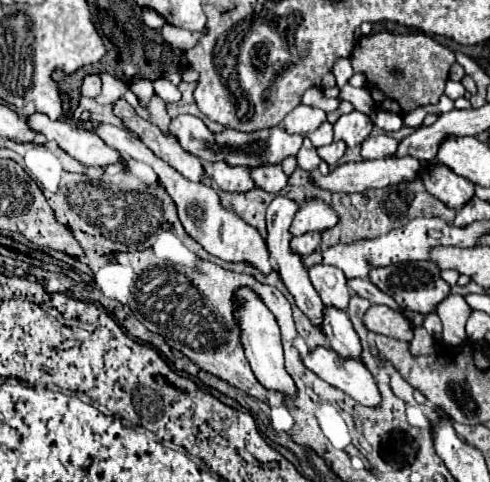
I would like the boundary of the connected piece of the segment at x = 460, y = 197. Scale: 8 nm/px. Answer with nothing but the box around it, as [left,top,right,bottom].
[422,165,474,211]

